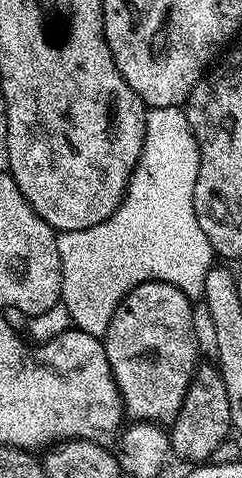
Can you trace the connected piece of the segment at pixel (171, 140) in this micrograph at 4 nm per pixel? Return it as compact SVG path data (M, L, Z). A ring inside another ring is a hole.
M153 107L146 115L144 148L132 171L128 190L118 209L104 223L85 231L70 231L57 238L62 285L62 303L27 320L28 331L35 342L44 342L60 336L71 326L82 333L103 337L121 301L143 283L173 283L193 301L204 298L206 273L214 266L214 252L206 233L194 217L194 185L198 181L200 150L188 124L187 114L178 107Z

